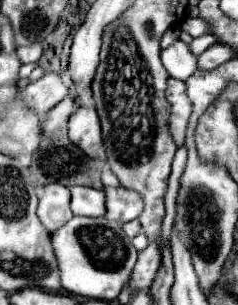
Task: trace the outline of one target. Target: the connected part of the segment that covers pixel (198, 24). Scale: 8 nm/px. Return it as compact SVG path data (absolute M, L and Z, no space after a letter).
M186 18L182 22L182 30L188 32L193 38L197 38L209 32L210 26L204 18Z

